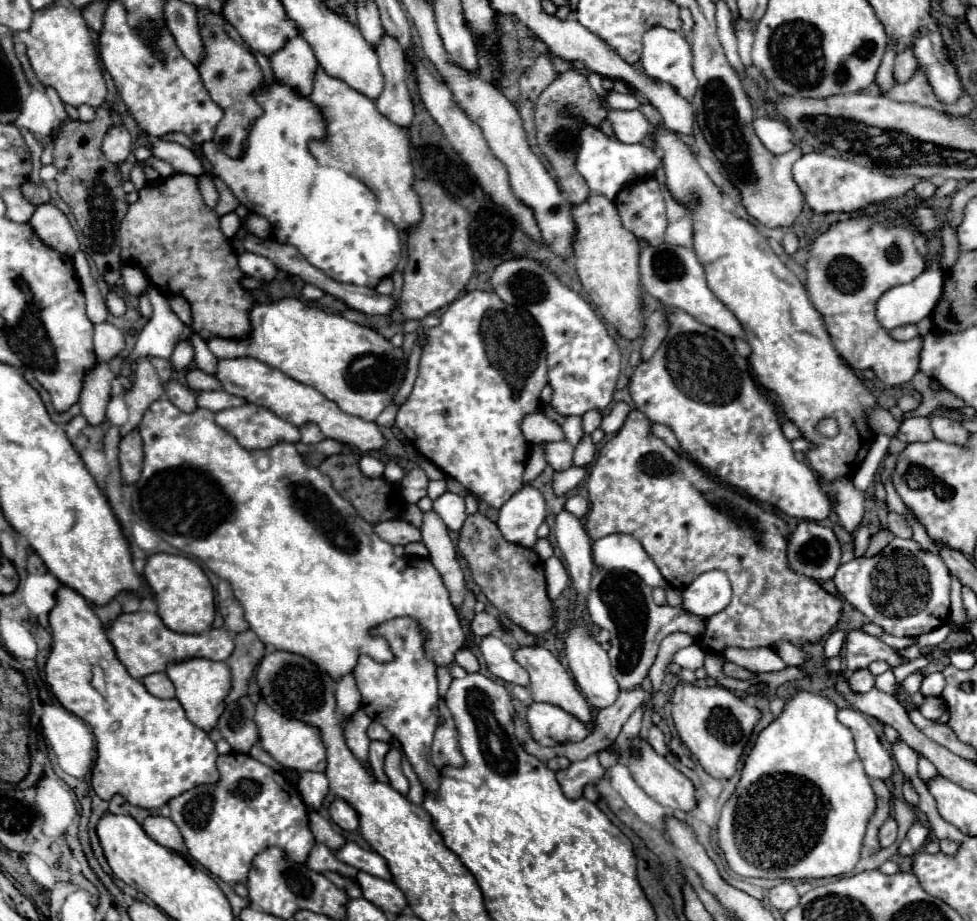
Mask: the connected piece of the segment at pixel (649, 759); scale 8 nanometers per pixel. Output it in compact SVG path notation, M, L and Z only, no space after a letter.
M637 740L635 748L641 750L641 756L629 756L625 754L621 758L621 764L625 764L629 768L629 772L633 774L635 782L653 798L657 800L661 806L673 810L673 812L685 812L689 814L695 806L697 806L697 788L691 784L691 780L687 776L683 776L679 770L675 770L663 756L655 754L655 750L647 744L647 740Z

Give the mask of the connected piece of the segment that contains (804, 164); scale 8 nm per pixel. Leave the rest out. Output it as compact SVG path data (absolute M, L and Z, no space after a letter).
M819 152L803 154L793 164L793 180L797 182L799 190L807 196L807 202L813 212L857 212L867 208L875 202L897 198L911 190L921 178L891 178L883 174L873 174L869 168L863 168L851 160L825 156Z

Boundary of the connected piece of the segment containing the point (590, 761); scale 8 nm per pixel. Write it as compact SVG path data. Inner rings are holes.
M589 756L581 762L573 762L569 768L557 772L557 780L567 798L579 798L583 794L583 786L587 782L597 784L605 774L605 768L599 764L597 756Z

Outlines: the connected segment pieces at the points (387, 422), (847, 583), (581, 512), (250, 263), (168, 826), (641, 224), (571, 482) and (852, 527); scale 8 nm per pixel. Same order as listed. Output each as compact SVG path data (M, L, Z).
M393 402L391 406L387 406L377 418L377 428L379 425L392 426L397 414L397 408L399 408L399 406L397 406L395 402Z
M893 538L877 556L841 564L833 580L849 604L893 636L917 638L949 620L949 570L937 554L921 550L915 540Z
M571 496L565 502L565 510L571 512L573 516L577 516L577 518L583 518L587 514L587 500L583 496Z
M243 252L239 256L239 268L245 276L257 278L261 282L271 282L277 276L277 266L265 256L257 256L253 252Z
M147 816L143 822L143 830L161 846L179 852L183 848L183 836L179 828L165 816Z
M645 178L623 188L615 198L621 222L637 238L643 238L651 246L663 242L667 228L665 202L655 178Z
M573 466L565 472L555 472L553 474L553 492L557 496L565 496L569 490L573 490L581 482L585 472L587 472L585 468L577 468L577 466Z
M851 478L821 482L821 488L823 488L825 494L835 496L835 512L841 520L841 526L849 534L853 534L863 520L863 502L865 502L863 492L853 488Z

